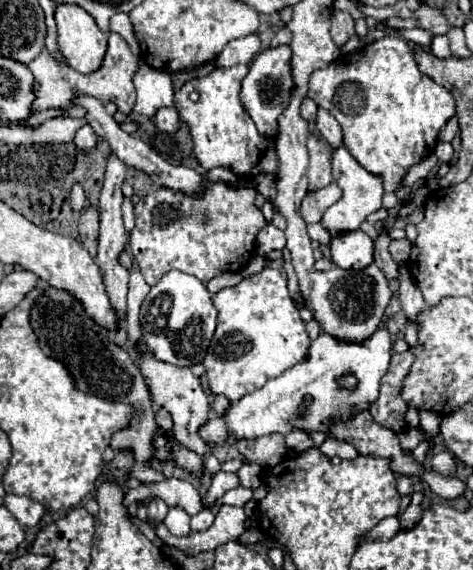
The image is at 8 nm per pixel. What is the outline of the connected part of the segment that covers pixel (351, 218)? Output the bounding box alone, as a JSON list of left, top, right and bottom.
[323,146,383,238]

